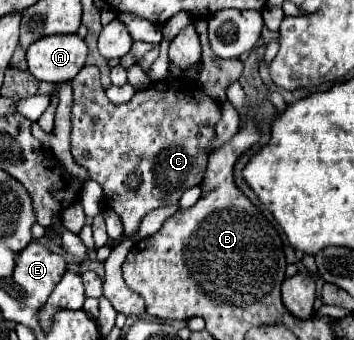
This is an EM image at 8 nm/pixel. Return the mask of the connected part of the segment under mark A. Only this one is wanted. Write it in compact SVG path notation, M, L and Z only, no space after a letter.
M79 35L41 37L27 49L27 67L39 81L63 83L73 79L87 59L87 45Z

